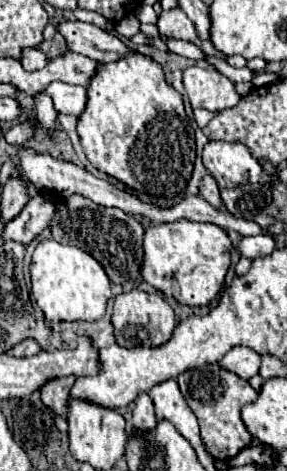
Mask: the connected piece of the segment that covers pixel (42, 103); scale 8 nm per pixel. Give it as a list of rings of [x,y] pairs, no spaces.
[[[41,91],[41,93],[37,93],[33,99],[35,99],[35,105],[37,105],[39,123],[41,123],[47,131],[53,131],[53,129],[55,129],[55,117],[57,117],[57,111],[55,111],[55,107],[53,107],[51,97],[49,97],[45,91]]]

